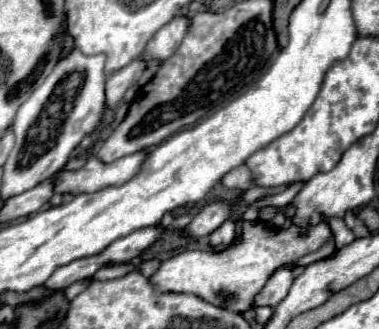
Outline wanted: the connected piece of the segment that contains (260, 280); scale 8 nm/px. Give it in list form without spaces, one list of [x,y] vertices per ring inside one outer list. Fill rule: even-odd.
[[[244,222],[242,242],[220,250],[220,252],[182,252],[160,264],[160,268],[150,276],[150,282],[158,292],[184,292],[194,294],[214,306],[228,308],[232,312],[252,310],[254,296],[264,288],[268,278],[282,264],[294,262],[296,258],[318,250],[330,236],[330,228],[326,224],[312,226],[306,236],[298,234],[296,226],[290,226],[286,232],[274,232],[262,224]]]

